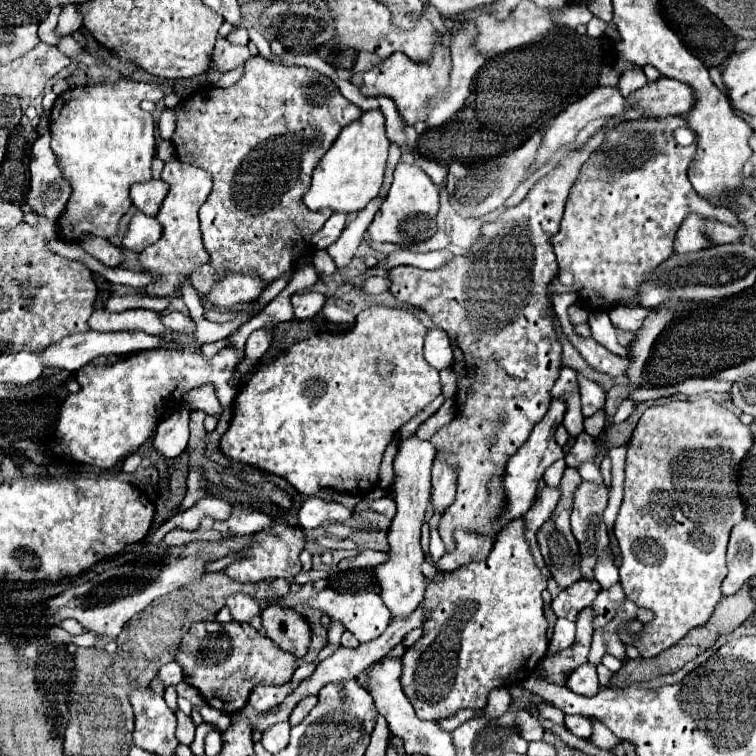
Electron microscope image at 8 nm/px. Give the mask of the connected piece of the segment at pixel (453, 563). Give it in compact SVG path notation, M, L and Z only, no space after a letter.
M463 529L455 531L457 547L453 553L445 553L441 561L437 563L437 569L441 571L453 571L459 569L475 559L485 559L493 547L493 537L479 537L475 533L465 533Z

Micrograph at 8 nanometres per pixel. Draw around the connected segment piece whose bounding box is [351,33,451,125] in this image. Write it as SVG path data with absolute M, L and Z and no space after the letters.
M437 33L437 49L433 49L433 57L429 61L409 61L405 53L393 53L393 57L383 59L379 65L371 67L365 73L353 73L351 83L355 83L363 95L377 97L387 95L395 101L399 113L403 115L407 125L427 119L427 103L433 97L443 97L449 87L451 77L451 51L441 33Z

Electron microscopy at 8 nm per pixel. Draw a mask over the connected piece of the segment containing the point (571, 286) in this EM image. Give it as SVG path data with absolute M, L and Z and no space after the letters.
M683 117L637 119L621 123L605 133L603 145L581 167L579 179L569 191L561 227L557 235L551 237L559 268L557 277L549 287L551 293L575 291L581 299L585 299L591 311L605 311L621 297L635 297L637 287L645 281L645 275L673 255L677 229L689 213L708 210L708 217L731 226L738 225L739 219L734 211L727 207L714 207L694 191L687 179L687 169L693 161L697 145L677 145L673 137L677 127L687 127L687 121Z

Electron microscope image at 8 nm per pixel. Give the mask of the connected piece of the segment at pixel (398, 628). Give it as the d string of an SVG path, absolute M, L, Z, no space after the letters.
M419 605L409 617L405 617L405 619L393 619L391 623L389 623L389 627L385 629L385 633L381 635L381 637L377 637L377 639L373 639L371 643L361 643L359 647L355 647L355 649L345 649L345 647L337 647L335 651L333 651L333 655L331 657L327 657L327 659L323 659L323 661L319 661L317 663L317 667L315 667L315 671L313 671L313 675L311 677L307 677L307 679L303 679L287 697L285 697L285 701L283 703L279 703L279 707L273 711L273 713L269 713L269 715L263 715L263 717L259 717L259 721L253 725L253 741L261 741L261 733L265 733L265 729L269 729L269 725L275 725L277 721L287 721L289 719L289 715L291 715L291 711L293 711L293 707L303 699L303 697L309 697L309 695L317 695L319 693L319 689L325 685L325 683L333 683L333 681L347 681L347 679L355 679L361 671L365 671L373 661L377 661L377 659L381 659L381 657L385 657L403 637L405 637L405 633L409 633L411 629L415 629L415 627L421 627L423 625L423 621L425 621L425 609Z

